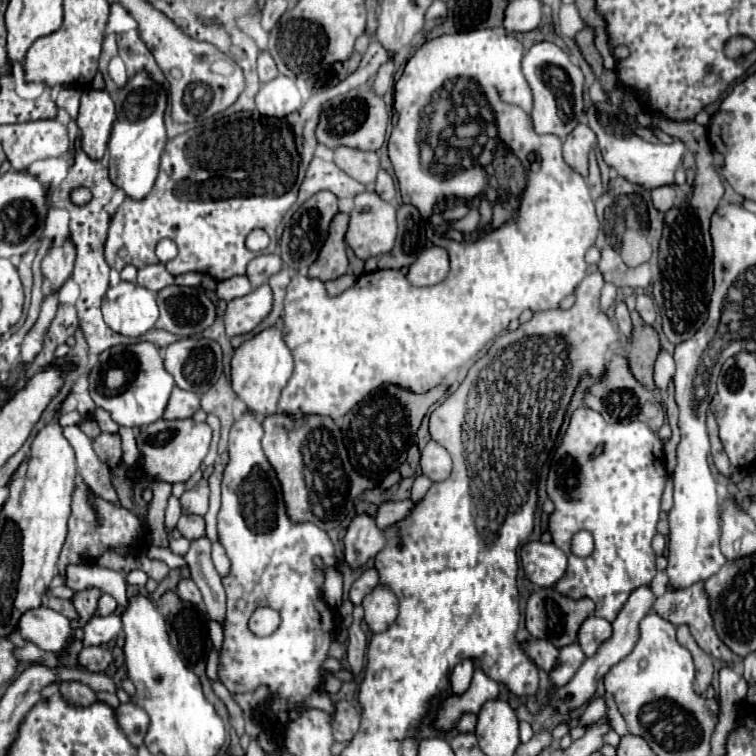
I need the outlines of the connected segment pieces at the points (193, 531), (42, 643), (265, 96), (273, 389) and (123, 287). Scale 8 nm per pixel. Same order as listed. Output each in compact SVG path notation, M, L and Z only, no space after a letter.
M183 513L183 515L179 517L177 529L181 531L183 537L187 537L187 539L191 539L191 541L193 541L193 539L199 539L199 537L205 537L205 519Z
M41 605L23 613L19 619L19 635L43 651L59 653L73 641L75 629L67 617Z
M279 75L273 81L261 85L255 103L263 115L285 117L287 113L293 113L301 107L301 95L295 81Z
M279 325L267 327L249 341L243 341L231 359L231 385L233 391L245 405L249 407L251 413L263 413L271 415L277 411L277 401L281 391L285 389L287 381L291 379L293 373L293 355L289 347L283 341L283 329Z
M121 281L119 285L109 287L101 309L105 323L127 337L141 337L159 317L155 293L133 281Z

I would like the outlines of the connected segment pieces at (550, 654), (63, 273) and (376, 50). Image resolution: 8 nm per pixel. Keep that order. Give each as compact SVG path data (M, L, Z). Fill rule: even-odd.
M527 641L521 645L525 649L525 653L535 661L537 667L541 667L543 671L551 673L557 665L557 657L559 657L559 649L555 649L549 641Z
M67 237L63 245L51 247L49 253L43 257L41 271L51 281L53 289L59 289L63 285L63 281L71 277L75 255L77 255L75 243L71 241L71 237Z
M373 41L369 45L369 49L365 51L359 69L353 75L349 75L339 87L343 91L349 91L349 89L355 89L355 87L367 83L373 75L377 75L379 67L385 65L387 61L391 61L391 53L387 53L387 49L383 49L383 45L379 45L379 41Z

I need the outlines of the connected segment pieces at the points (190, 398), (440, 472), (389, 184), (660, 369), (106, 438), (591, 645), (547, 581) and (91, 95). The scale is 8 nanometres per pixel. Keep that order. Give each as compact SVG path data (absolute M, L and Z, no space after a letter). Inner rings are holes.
M175 387L163 419L187 419L201 407L199 401L201 401L199 393L191 393L191 391Z
M429 441L421 451L419 467L421 473L427 475L431 481L443 481L451 473L451 455L439 443Z
M379 171L377 175L377 189L375 189L385 201L391 201L395 197L395 183L393 183L393 177L387 173L387 171Z
M667 351L659 353L659 359L655 363L655 387L661 395L667 393L667 385L675 377L675 363L673 357Z
M101 433L99 437L93 439L93 449L99 455L99 459L105 461L109 467L115 467L115 465L121 463L121 443L119 443L119 435Z
M595 615L587 617L587 621L581 625L581 643L579 645L585 651L585 655L591 657L599 649L599 645L611 637L611 633L613 633L613 627L607 619L595 617Z
M531 541L523 545L521 563L527 569L529 581L539 587L553 587L567 571L567 555L553 543Z
M87 91L81 97L77 125L83 129L81 145L91 159L101 159L115 123L115 105L107 91Z

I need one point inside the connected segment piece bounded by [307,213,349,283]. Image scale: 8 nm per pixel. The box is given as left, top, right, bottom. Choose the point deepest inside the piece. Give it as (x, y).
(332, 262)

